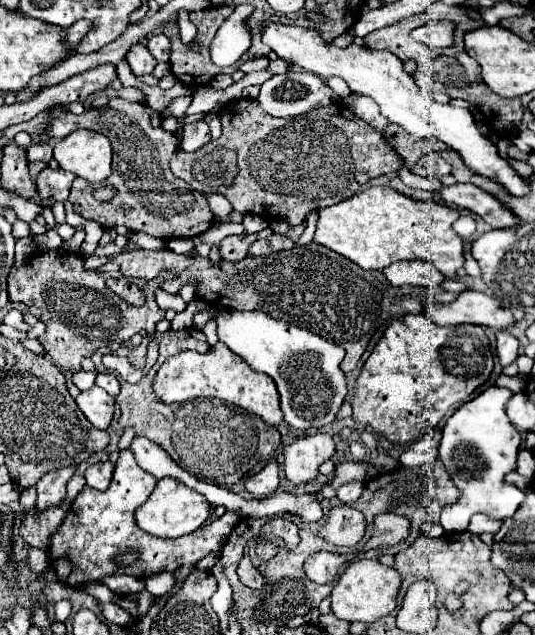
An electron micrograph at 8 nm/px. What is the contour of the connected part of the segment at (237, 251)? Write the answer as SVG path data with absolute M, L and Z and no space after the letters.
M264 232L246 234L246 236L226 236L226 238L220 242L220 256L222 256L224 260L230 260L230 262L242 260L242 258L246 258L250 244L256 242L258 238L264 238Z

